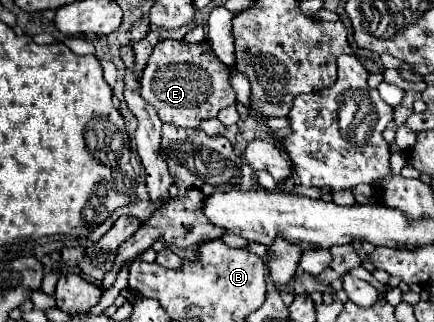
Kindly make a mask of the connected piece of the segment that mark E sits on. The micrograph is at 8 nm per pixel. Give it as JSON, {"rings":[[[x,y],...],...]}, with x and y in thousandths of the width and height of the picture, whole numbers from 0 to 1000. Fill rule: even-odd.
{"rings":[[[369,127],[327,220],[327,301],[355,326],[373,382],[406,394],[456,394],[461,376],[488,370],[507,339],[539,326],[544,301],[525,258],[525,214],[493,171],[475,165],[465,134],[433,140],[424,127]]]}

